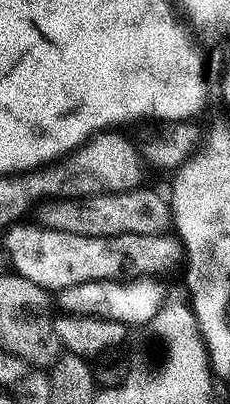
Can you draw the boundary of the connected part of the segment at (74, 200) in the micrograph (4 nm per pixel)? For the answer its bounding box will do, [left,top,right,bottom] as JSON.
[38,185,171,237]

